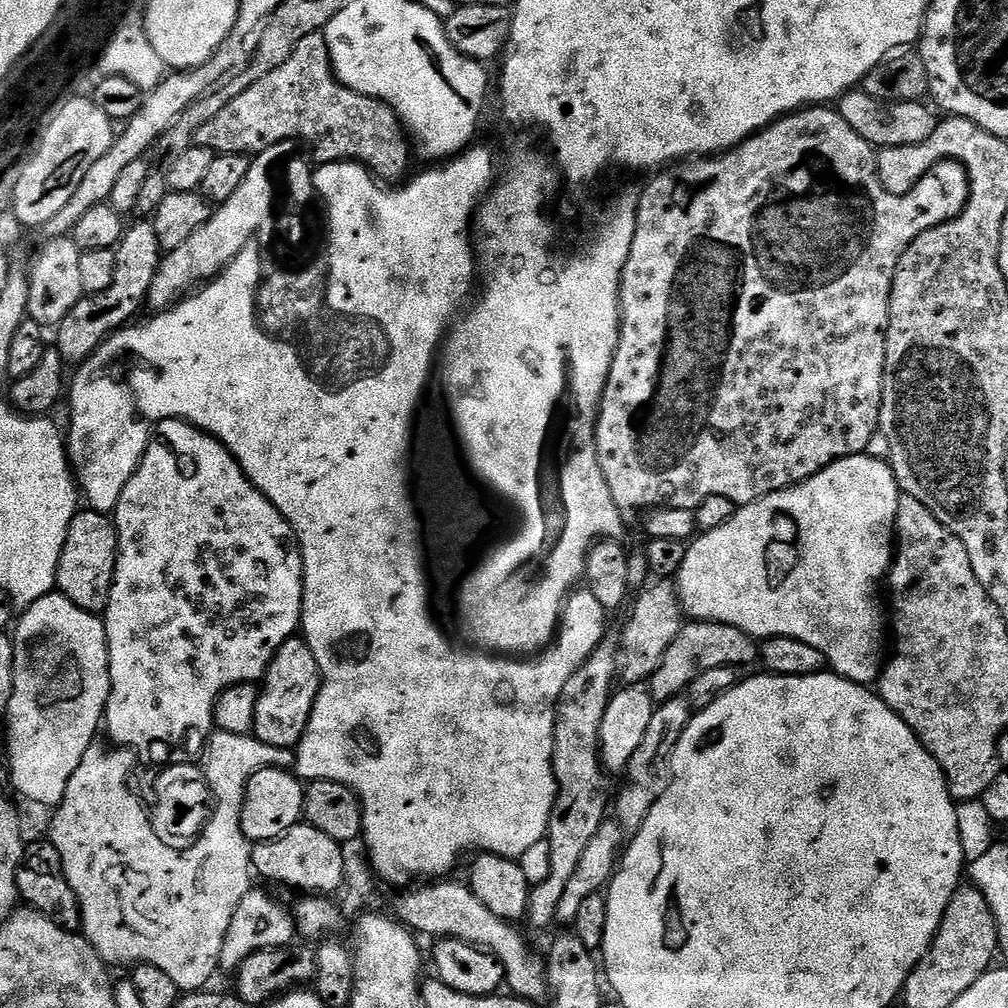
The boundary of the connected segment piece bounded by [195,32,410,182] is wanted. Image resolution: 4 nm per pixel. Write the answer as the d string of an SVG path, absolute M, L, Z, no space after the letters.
M315 32L302 38L294 54L290 54L290 58L286 58L286 62L282 62L278 70L270 70L270 74L266 74L266 78L258 78L258 82L250 86L250 90L242 90L242 94L238 94L238 98L234 98L230 106L224 107L217 116L210 118L210 122L206 122L206 126L202 126L202 130L198 130L195 143L218 154L252 156L265 152L270 146L297 142L296 140L305 140L306 143L312 144L313 150L316 151L317 165L337 162L363 164L374 177L380 180L382 178L384 180L381 181L384 182L400 182L409 175L410 140L395 110L389 104L383 104L381 100L350 90L336 79L323 32Z

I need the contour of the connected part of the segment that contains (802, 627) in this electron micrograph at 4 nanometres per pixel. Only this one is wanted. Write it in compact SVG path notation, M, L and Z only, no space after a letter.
M870 454L848 456L844 460L836 460L828 468L822 469L808 480L800 484L793 484L791 488L783 488L780 492L770 494L753 504L737 507L736 513L726 522L726 526L718 526L718 530L700 532L688 544L688 553L682 562L679 572L674 577L674 587L680 596L680 607L693 621L709 620L715 624L734 626L746 635L768 640L771 636L785 636L794 638L798 642L806 642L806 646L814 646L824 655L827 667L837 676L846 678L855 684L872 686L880 679L881 671L886 663L884 652L884 628L886 632L886 612L880 609L880 600L876 591L880 583L885 583L894 559L894 541L896 539L896 515L898 502L902 495L900 483L892 473L892 466L888 460L879 460Z

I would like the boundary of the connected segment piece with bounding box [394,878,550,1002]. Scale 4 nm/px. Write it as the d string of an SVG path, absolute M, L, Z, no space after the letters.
M440 878L437 879L435 882L424 882L421 883L419 886L421 888L413 887L411 890L413 892L408 892L405 896L400 896L396 900L396 912L394 911L395 919L399 920L401 924L404 925L405 928L411 930L413 933L421 934L420 932L425 932L426 935L432 936L431 938L447 938L450 940L461 940L462 942L466 942L470 946L474 946L475 948L481 948L483 952L488 952L491 956L493 956L496 961L498 961L502 967L504 968L504 978L506 981L506 988L511 995L520 997L521 1000L531 1000L533 1002L539 1002L539 1000L547 1001L549 999L550 993L548 990L548 977L546 975L546 960L543 955L540 956L538 953L535 952L534 949L531 948L530 945L524 941L524 936L522 933L519 932L519 927L513 926L509 921L503 920L502 918L498 918L498 914L493 914L493 912L487 908L487 906L482 906L482 902L478 902L478 898L472 892L471 887L467 883L459 884L458 881L452 880L456 878Z

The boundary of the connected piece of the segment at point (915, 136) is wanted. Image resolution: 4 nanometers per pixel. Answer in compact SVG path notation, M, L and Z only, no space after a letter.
M853 90L840 97L838 111L842 118L846 118L849 126L854 126L854 130L858 130L858 134L862 134L862 138L866 138L868 144L879 150L926 142L926 138L934 134L938 123L937 113L931 107L928 109L926 105L927 103L915 100L879 100L863 90Z

